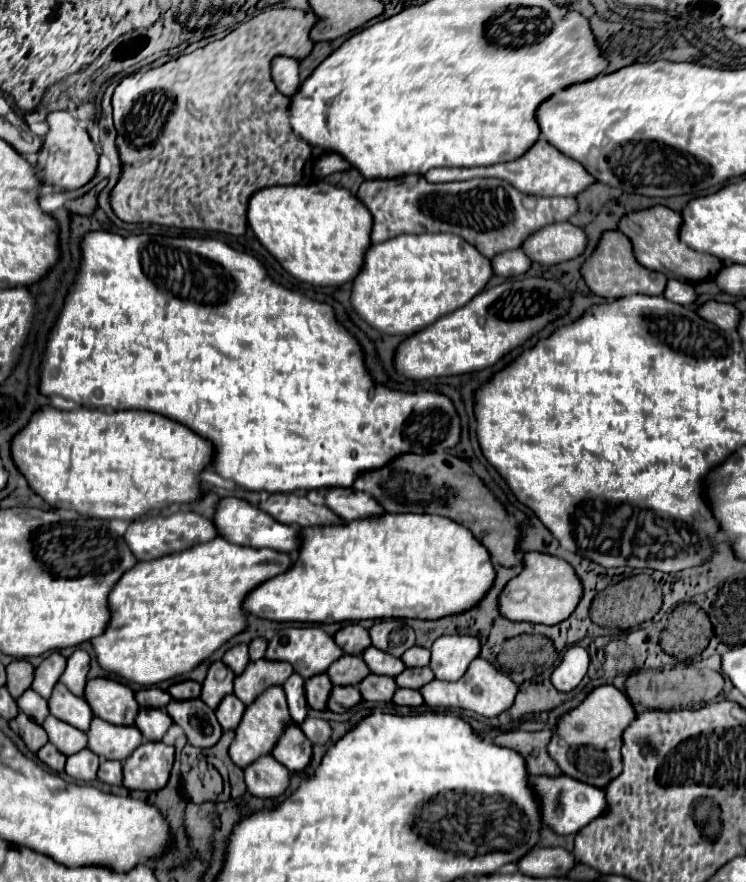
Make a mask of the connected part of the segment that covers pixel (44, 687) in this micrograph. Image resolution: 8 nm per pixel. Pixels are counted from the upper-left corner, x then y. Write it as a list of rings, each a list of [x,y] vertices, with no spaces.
[[[52,651],[38,667],[36,667],[36,679],[32,681],[32,689],[42,695],[44,699],[50,697],[52,687],[58,683],[58,677],[64,671],[64,657],[58,651]]]

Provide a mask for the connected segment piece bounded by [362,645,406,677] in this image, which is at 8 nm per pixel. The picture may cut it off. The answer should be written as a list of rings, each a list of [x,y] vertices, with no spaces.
[[[372,645],[362,653],[362,657],[364,657],[366,665],[370,667],[370,671],[376,673],[376,675],[390,675],[390,677],[394,677],[394,675],[398,675],[400,671],[406,669],[406,665],[400,659],[396,659],[394,655],[388,655],[388,653],[372,647]]]

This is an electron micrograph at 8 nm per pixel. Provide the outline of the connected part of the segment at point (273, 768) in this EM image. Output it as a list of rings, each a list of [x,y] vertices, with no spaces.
[[[262,755],[244,769],[246,787],[256,797],[278,797],[288,787],[288,769],[272,755]]]

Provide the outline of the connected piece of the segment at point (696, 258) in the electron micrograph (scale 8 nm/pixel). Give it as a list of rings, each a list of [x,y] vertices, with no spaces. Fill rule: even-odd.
[[[654,205],[636,213],[628,213],[620,219],[618,229],[630,239],[636,261],[642,263],[644,267],[652,269],[652,271],[660,271],[670,279],[680,279],[680,281],[690,281],[690,283],[698,283],[702,279],[708,279],[714,271],[720,269],[720,259],[710,257],[706,253],[698,253],[686,245],[682,245],[678,241],[678,227],[680,227],[680,213],[662,207],[662,205]]]

